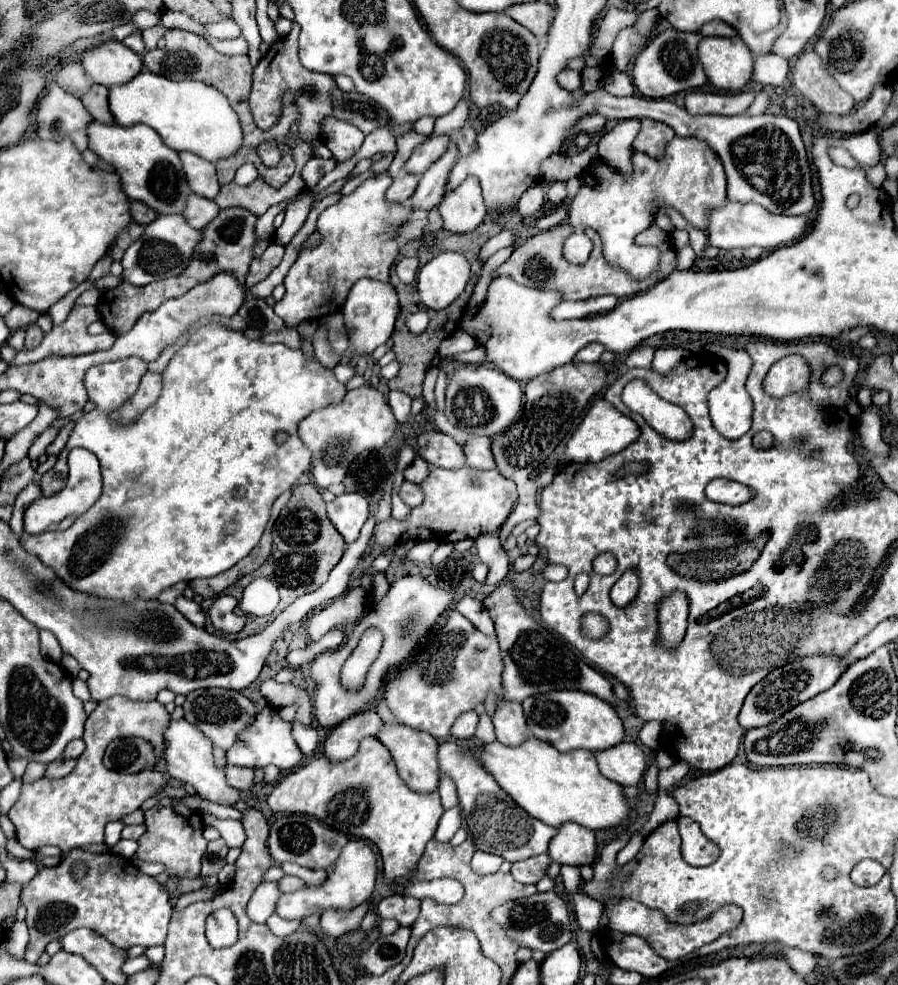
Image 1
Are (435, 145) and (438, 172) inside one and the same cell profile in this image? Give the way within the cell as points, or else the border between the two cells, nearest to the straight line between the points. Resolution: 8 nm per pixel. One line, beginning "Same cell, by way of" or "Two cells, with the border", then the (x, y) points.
Two cells, with the border (420, 177), (451, 146)

